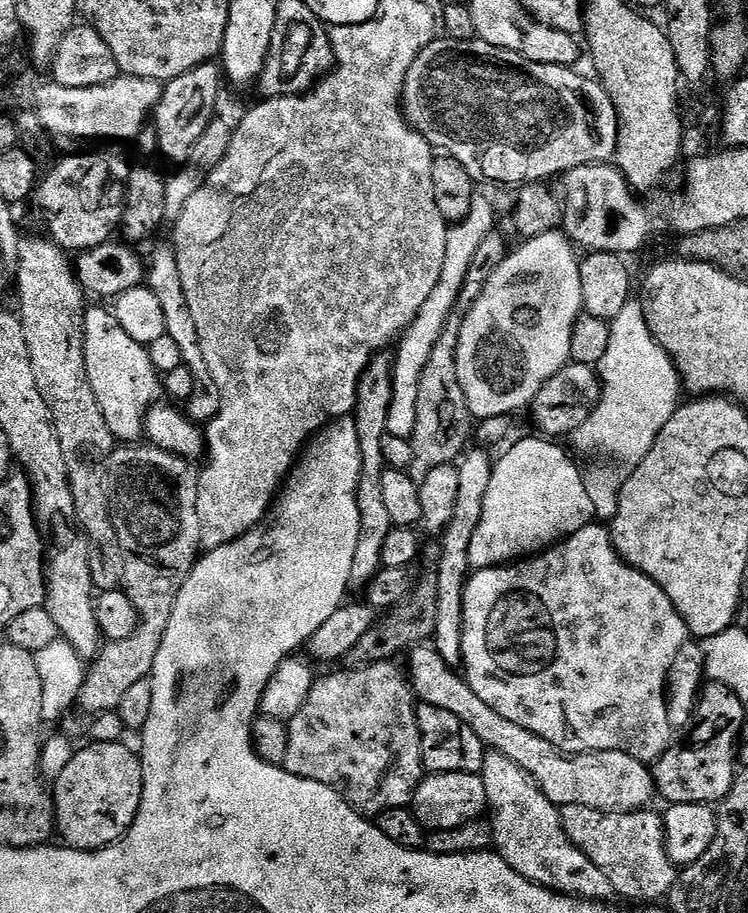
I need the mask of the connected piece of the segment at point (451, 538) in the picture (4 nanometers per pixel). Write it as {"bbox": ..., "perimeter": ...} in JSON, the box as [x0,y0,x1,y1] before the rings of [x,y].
{"bbox":[434,446,494,666],"perimeter":[[[472,446],[460,457],[456,468],[459,477],[458,498],[455,499],[454,514],[448,527],[443,531],[440,561],[436,572],[437,580],[437,624],[434,635],[434,647],[442,658],[453,666],[463,661],[462,634],[464,633],[464,586],[470,575],[468,551],[474,530],[482,522],[482,502],[486,502],[486,490],[490,486],[490,474],[494,456],[484,446]]]}

